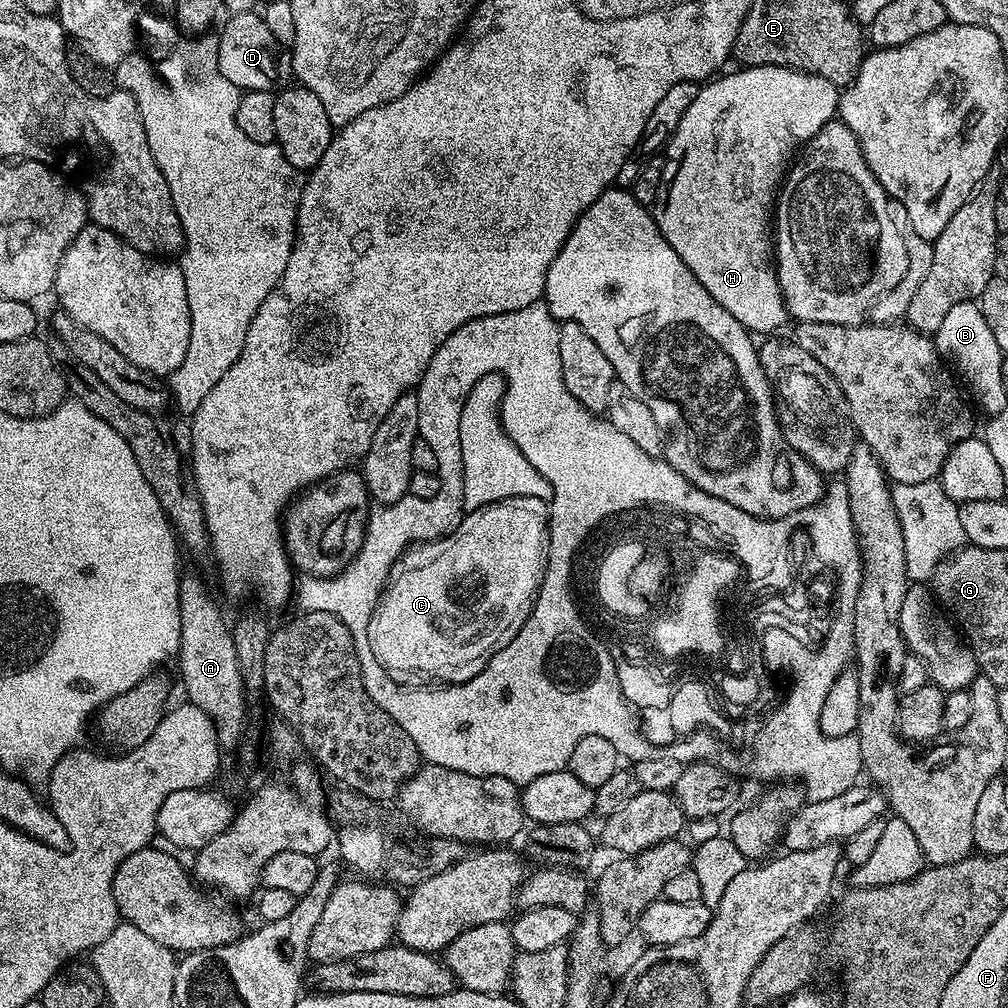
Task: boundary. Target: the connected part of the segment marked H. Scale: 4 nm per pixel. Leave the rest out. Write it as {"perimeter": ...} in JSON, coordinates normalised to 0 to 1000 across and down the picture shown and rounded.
{"perimeter":[[[751,63],[733,69],[703,78],[691,90],[688,101],[681,105],[677,121],[661,143],[649,226],[669,244],[669,252],[681,260],[688,276],[704,288],[708,300],[724,308],[743,330],[766,331],[784,317],[768,265],[768,195],[792,148],[830,114],[833,91],[819,77],[790,67]]]}

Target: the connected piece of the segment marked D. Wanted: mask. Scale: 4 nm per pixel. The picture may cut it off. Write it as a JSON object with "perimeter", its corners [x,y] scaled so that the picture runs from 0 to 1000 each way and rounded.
{"perimeter":[[[257,11],[229,14],[225,19],[221,21],[222,29],[216,32],[216,69],[220,69],[220,77],[232,81],[235,89],[242,91],[270,91],[270,82],[277,77],[278,71],[284,77],[290,75],[289,59],[278,61],[280,46],[276,38],[268,34],[268,26],[264,26]]]}

